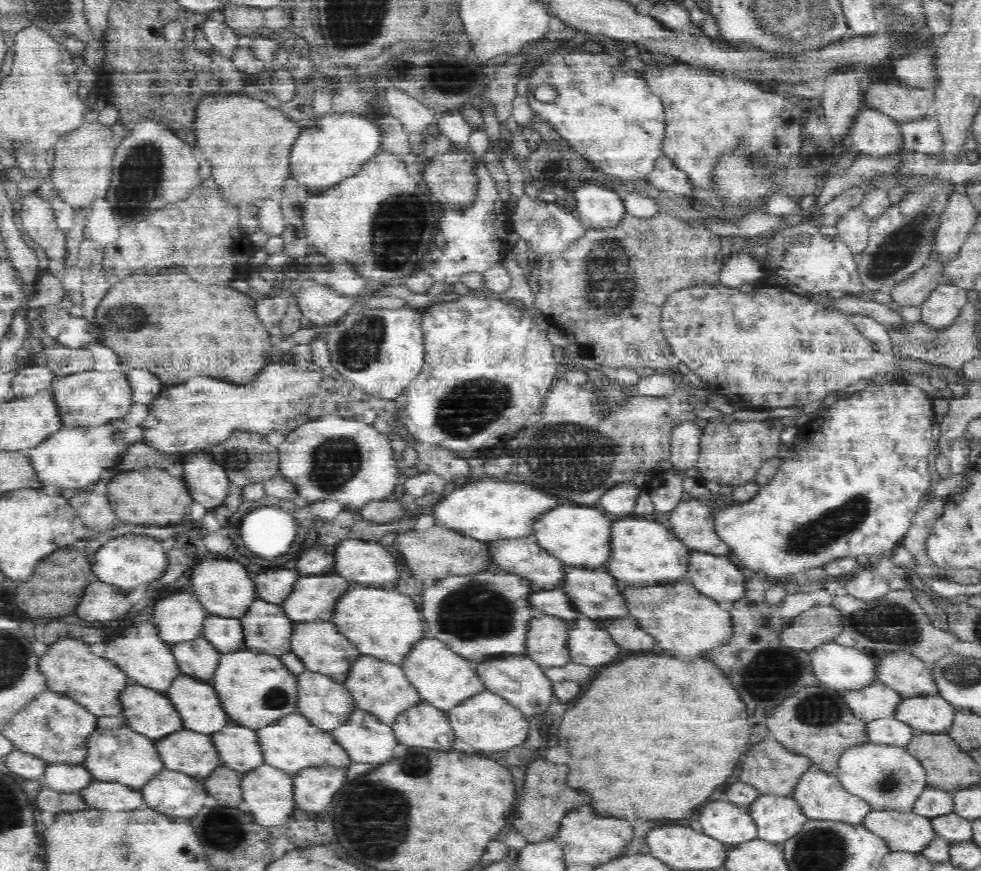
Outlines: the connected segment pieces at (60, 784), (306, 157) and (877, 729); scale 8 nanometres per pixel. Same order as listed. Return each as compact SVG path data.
M50 763L42 780L54 790L76 792L96 780L84 763Z
M332 113L305 126L290 151L290 174L306 188L306 196L333 189L345 178L354 176L374 152L378 152L380 132L374 124L354 114Z
M894 717L871 720L868 724L869 741L876 744L906 748L907 744L918 734L912 726Z

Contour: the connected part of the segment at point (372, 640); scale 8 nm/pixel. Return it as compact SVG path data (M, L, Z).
M356 584L342 596L332 621L360 648L362 655L372 655L394 664L402 664L426 636L425 617L418 604L396 587Z

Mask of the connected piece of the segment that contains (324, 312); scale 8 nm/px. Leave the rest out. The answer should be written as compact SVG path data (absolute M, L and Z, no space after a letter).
M315 282L303 283L296 297L302 314L312 322L314 329L334 324L354 302L352 297L337 294Z

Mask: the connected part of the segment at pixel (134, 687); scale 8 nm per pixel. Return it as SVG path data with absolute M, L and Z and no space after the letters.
M133 682L122 692L122 705L130 728L159 740L184 729L185 722L171 698L164 692Z

